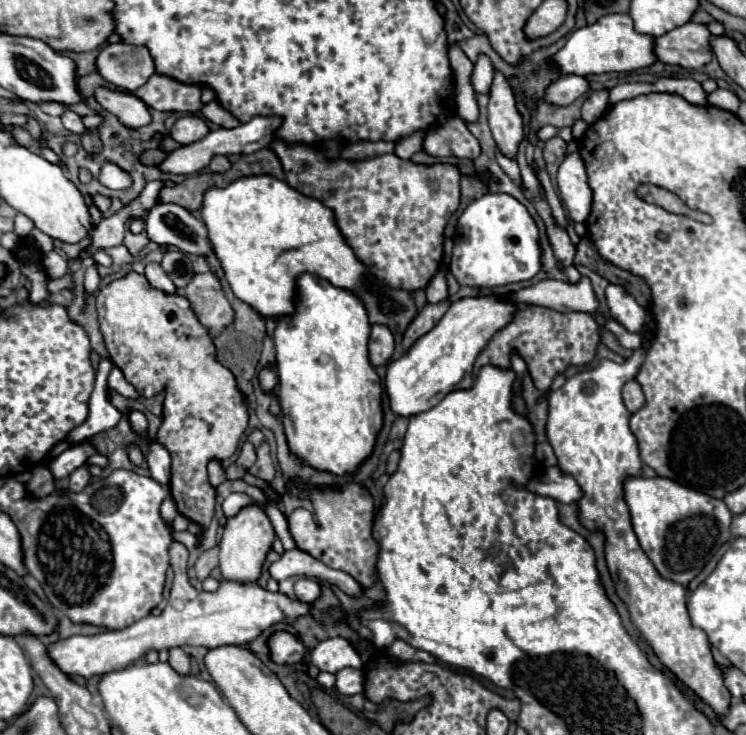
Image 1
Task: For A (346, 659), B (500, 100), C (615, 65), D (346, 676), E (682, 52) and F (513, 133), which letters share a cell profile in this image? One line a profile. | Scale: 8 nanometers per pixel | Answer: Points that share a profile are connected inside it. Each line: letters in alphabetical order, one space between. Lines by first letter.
A
B F
C
D
E

